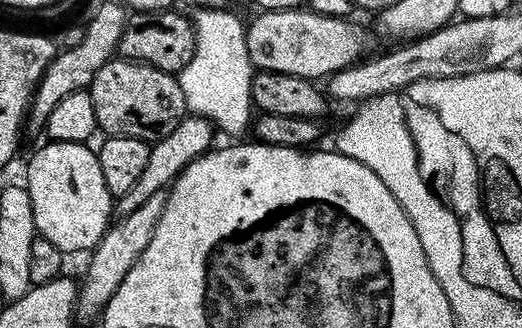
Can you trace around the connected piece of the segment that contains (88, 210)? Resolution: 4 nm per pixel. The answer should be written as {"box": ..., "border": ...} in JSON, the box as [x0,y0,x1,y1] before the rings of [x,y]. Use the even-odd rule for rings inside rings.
{"box":[23,142,115,254],"border":[[[45,142],[30,158],[23,180],[24,187],[29,190],[37,234],[47,238],[47,242],[55,242],[66,254],[88,253],[96,248],[115,212],[115,198],[107,190],[107,182],[103,182],[99,158],[89,147],[88,143]]]}

